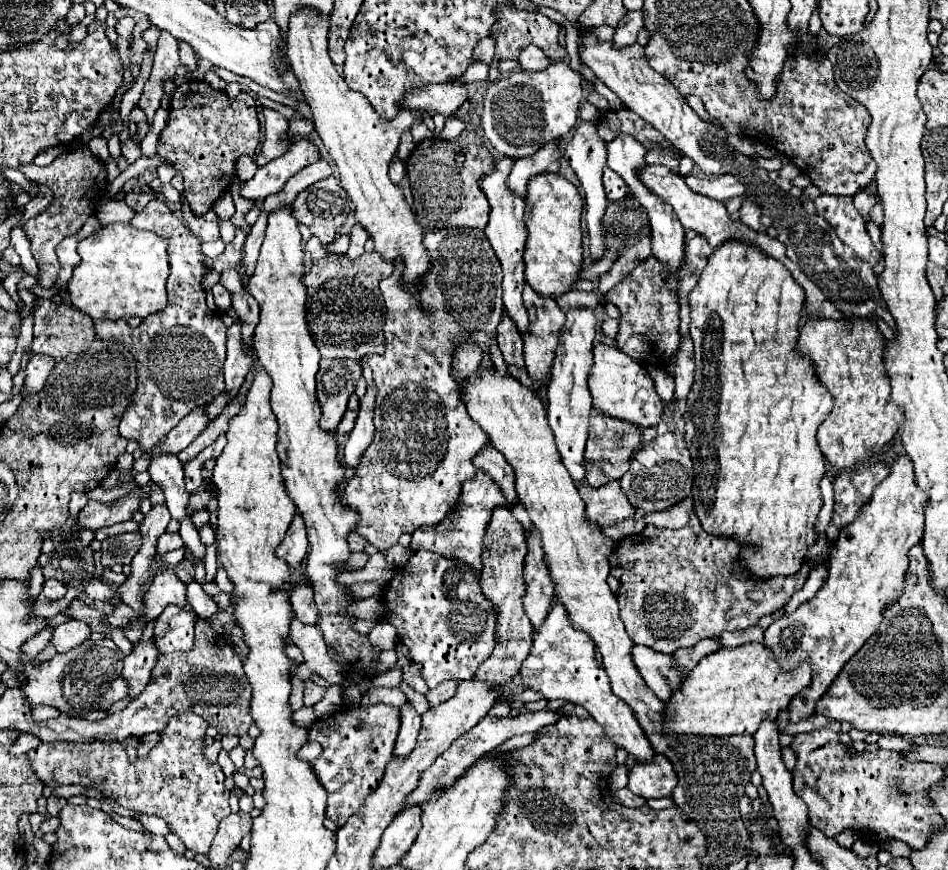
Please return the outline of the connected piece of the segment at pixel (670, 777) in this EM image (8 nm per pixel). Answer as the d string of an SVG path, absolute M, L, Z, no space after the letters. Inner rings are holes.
M656 755L654 763L636 763L628 779L628 789L644 799L670 797L678 785L678 775L674 775L674 767L664 755Z

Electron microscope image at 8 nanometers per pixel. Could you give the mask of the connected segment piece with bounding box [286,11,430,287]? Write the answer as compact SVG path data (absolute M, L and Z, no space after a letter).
M294 11L286 31L286 53L292 71L300 81L304 99L312 107L316 133L340 171L340 185L354 203L356 221L370 233L376 251L384 259L394 261L398 255L404 257L406 267L402 271L402 285L416 285L428 271L430 255L422 247L422 227L416 223L410 205L404 201L402 189L388 177L388 163L398 149L402 133L410 131L410 127L424 117L400 111L398 117L386 121L372 109L362 93L354 93L328 55L328 21L330 19L322 19L322 15L314 15L314 11Z

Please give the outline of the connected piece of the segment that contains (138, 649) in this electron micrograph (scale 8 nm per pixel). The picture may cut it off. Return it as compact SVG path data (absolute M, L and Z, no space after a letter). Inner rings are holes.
M154 639L140 641L134 645L132 653L124 659L124 671L122 677L130 683L130 699L134 699L150 681L154 663L158 663L158 647L154 647Z

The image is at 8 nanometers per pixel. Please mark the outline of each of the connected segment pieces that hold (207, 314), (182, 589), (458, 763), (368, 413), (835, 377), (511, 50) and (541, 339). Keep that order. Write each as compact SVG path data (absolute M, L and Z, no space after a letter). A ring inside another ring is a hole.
M162 197L152 199L142 211L136 213L132 219L132 225L136 229L146 229L168 243L168 263L170 263L170 277L168 277L168 305L162 311L156 311L154 315L148 315L136 329L130 327L126 321L96 321L94 329L102 339L118 339L126 347L130 347L130 353L136 359L138 367L138 389L132 397L130 407L122 415L120 421L120 435L124 439L136 439L138 445L144 451L150 451L154 445L158 445L166 433L178 425L178 421L188 415L192 409L202 407L204 403L210 403L216 393L224 391L224 375L222 375L222 363L226 357L226 325L222 319L208 309L206 299L204 299L204 289L202 289L202 277L206 273L204 255L202 247L196 235L190 233L190 229L168 209L166 201Z
M164 569L154 577L150 589L144 595L144 601L146 601L146 609L144 609L142 617L146 621L156 619L160 615L160 611L164 611L164 607L170 603L174 603L182 609L190 609L190 603L186 599L186 585L182 581L178 581L178 577L174 575L172 569Z
M540 709L540 711L526 711L526 713L520 713L516 717L492 717L492 715L486 715L482 717L482 723L478 723L478 727L472 727L466 735L462 735L458 739L458 743L454 743L454 747L450 747L448 751L444 751L442 755L438 755L438 759L424 771L418 787L408 795L404 807L408 805L420 805L420 803L426 803L430 795L436 795L438 789L442 787L448 787L450 783L454 783L454 779L466 769L470 767L470 763L474 763L478 757L482 757L484 753L488 751L494 751L496 747L500 747L502 743L506 743L510 737L514 735L520 735L520 733L530 733L530 731L538 731L542 727L548 727L552 723L556 723L558 719L562 719L562 711L552 711L552 709Z
M370 385L366 395L360 401L360 411L354 429L350 431L350 437L344 447L344 465L356 467L362 461L364 451L374 439L374 397L376 397L376 385Z
M812 317L800 329L798 351L804 355L810 355L822 385L832 393L836 401L832 407L832 413L818 427L820 451L826 455L826 459L834 467L848 469L848 467L854 467L856 463L868 461L874 453L880 451L882 445L886 445L896 435L896 431L904 423L902 407L898 407L890 399L890 379L886 379L886 367L882 367L882 343L886 343L886 339L878 331L876 321L862 319L862 317L848 317L848 319Z
M500 7L498 13L498 21L492 25L490 35L496 39L496 57L498 59L518 59L518 51L522 51L522 47L526 45L538 45L540 49L544 49L546 55L550 55L552 61L560 61L566 59L566 47L558 43L558 25L554 21L550 21L548 17L544 17L542 13L528 13L528 11L520 11L516 7Z
M528 283L524 285L524 305L526 305L528 317L530 317L530 333L524 339L526 369L528 369L528 375L532 379L534 393L540 395L540 389L546 387L542 381L550 379L550 367L556 359L556 345L558 345L558 339L560 339L560 331L566 323L566 313L558 307L558 303L554 299L548 299L548 297L542 297L542 295L534 293Z

